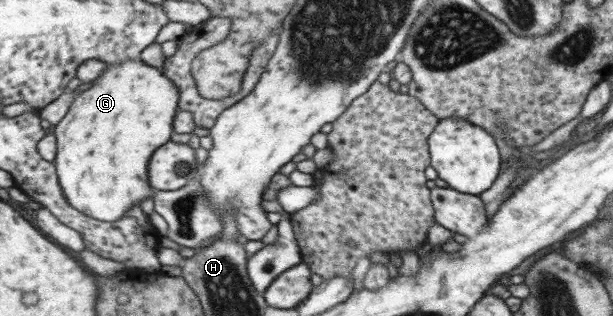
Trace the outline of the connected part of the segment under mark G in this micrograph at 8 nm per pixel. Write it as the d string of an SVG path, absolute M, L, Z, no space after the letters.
M123 61L123 63L108 64L104 73L94 81L94 84L88 89L83 91L74 102L69 106L69 110L65 117L55 126L54 134L58 138L58 153L55 159L55 166L58 168L58 176L62 185L64 194L67 200L77 210L82 211L83 214L96 218L105 222L117 222L126 216L129 209L134 206L139 206L141 200L147 200L149 196L154 196L153 187L150 181L149 165L150 160L155 154L155 151L166 145L171 140L174 131L174 120L178 116L179 103L181 98L181 91L174 83L173 79L167 78L163 68L153 68L145 62L139 61Z

